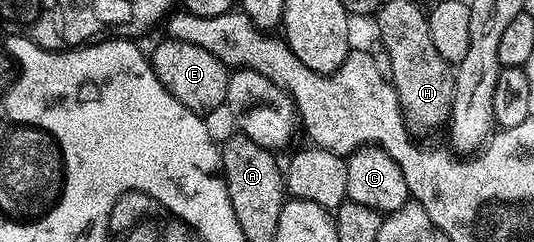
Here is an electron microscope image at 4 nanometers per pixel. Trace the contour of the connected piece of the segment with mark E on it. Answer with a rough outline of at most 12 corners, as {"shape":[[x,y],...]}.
{"shape":[[199,44],[151,50],[159,84],[196,114],[222,109],[230,67]]}

